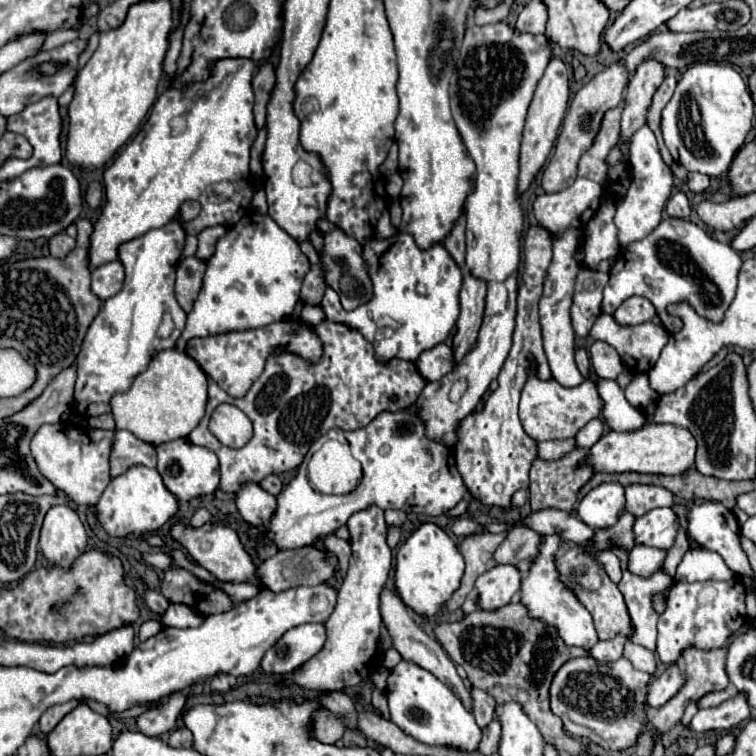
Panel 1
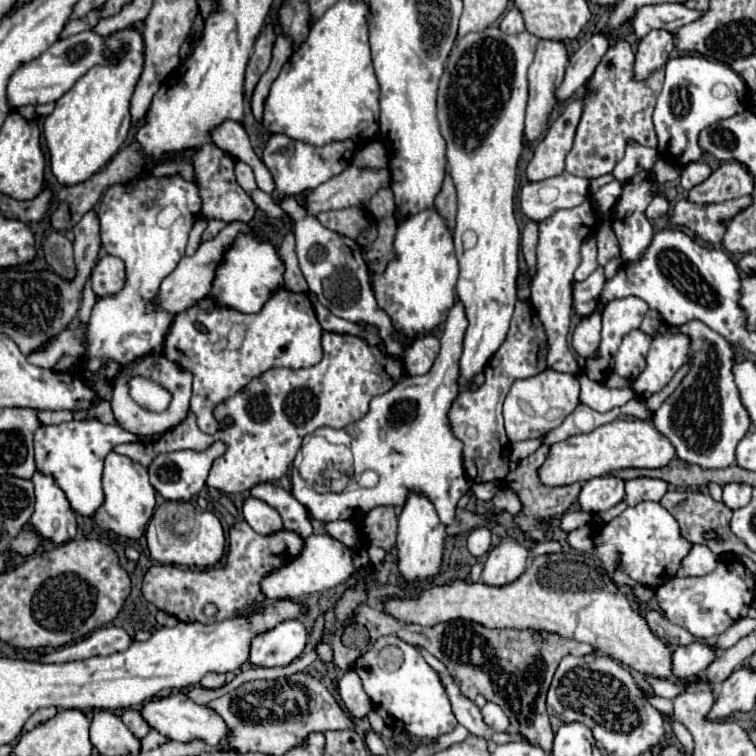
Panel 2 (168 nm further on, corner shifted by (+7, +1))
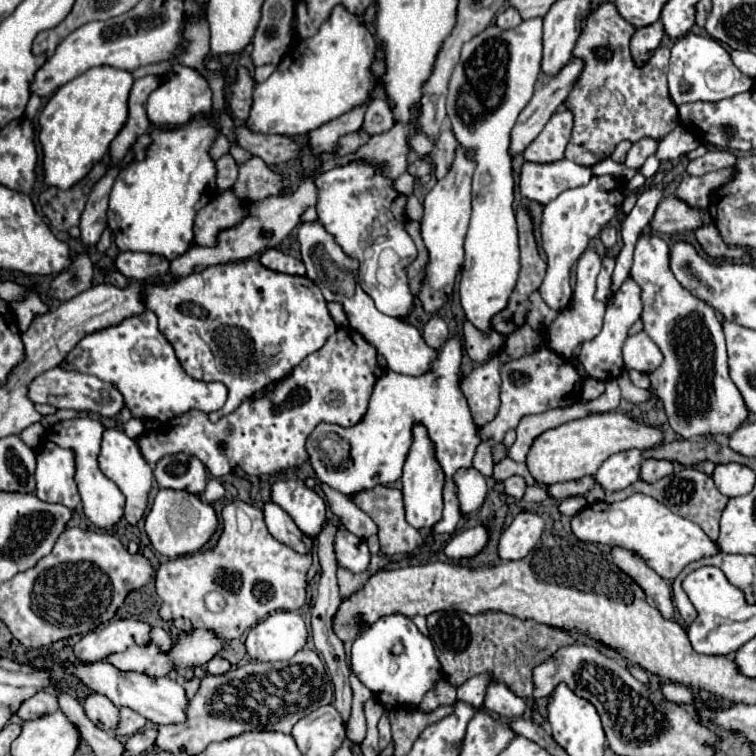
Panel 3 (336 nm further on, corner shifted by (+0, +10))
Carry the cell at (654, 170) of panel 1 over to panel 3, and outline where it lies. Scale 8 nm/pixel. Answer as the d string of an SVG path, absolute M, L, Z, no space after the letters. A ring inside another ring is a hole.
M643 234L639 236L635 244L635 258L629 274L641 288L641 302L643 302L643 332L659 346L663 354L663 364L649 374L651 380L651 392L661 398L671 428L681 438L697 438L697 436L729 436L737 426L741 426L747 420L747 406L743 402L743 396L739 394L737 386L729 378L729 366L727 366L727 350L725 350L725 336L723 326L717 316L717 312L705 304L705 300L693 296L687 288L683 288L677 278L673 276L669 268L669 246L665 240L661 240L655 234Z

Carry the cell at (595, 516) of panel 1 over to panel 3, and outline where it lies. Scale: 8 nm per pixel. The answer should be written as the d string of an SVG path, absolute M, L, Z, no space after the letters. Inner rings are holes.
M625 450L609 456L595 474L595 480L607 490L623 490L639 480L641 470L641 450Z

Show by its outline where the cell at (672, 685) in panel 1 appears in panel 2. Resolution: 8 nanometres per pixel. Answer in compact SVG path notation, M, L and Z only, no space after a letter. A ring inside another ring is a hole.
M682 645L672 653L672 677L688 679L700 675L716 657L716 653L708 645Z

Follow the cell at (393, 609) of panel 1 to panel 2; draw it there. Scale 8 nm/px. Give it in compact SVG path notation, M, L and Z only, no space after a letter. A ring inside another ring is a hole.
M442 673L440 675L440 681L448 693L448 699L452 703L452 711L458 719L460 725L464 725L472 735L476 737L482 737L486 741L494 741L494 743L506 743L506 741L516 741L520 739L522 735L518 733L494 733L484 721L482 721L482 715L480 715L480 709L474 705L472 699L464 697L458 683L448 675L448 673Z

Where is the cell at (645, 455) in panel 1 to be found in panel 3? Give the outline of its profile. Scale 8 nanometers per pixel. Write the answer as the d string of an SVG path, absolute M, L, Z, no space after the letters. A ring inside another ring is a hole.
M623 412L589 414L585 418L565 422L557 428L551 428L539 434L527 452L525 464L537 484L549 486L555 482L567 482L567 480L579 480L583 476L593 476L611 454L631 450L631 448L647 450L659 444L661 438L663 434L659 428L651 428L645 422L631 420Z

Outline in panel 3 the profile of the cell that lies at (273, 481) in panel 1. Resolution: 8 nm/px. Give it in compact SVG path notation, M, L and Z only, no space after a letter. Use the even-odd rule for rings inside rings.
M279 480L271 488L271 498L281 506L297 524L301 532L315 538L325 524L327 506L325 500L309 490L303 480Z

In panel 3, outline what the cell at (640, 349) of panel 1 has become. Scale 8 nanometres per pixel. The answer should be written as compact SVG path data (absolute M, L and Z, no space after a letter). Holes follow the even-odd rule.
M639 332L627 338L623 346L623 360L625 360L625 368L651 374L663 362L663 354L645 332Z

